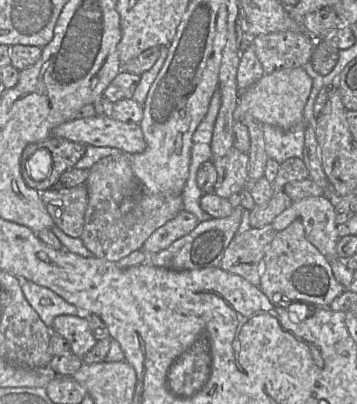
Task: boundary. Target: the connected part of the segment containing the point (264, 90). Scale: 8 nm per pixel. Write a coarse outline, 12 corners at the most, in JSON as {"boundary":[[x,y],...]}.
{"boundary":[[302,68],[264,74],[233,116],[290,130],[313,80]]}

